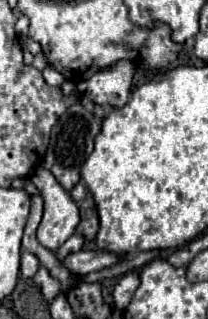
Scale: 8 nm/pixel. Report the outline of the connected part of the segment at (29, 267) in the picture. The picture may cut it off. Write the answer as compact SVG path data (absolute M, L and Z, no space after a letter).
M24 251L22 259L20 259L20 273L22 273L22 277L34 277L34 273L38 271L38 267L40 267L38 257L32 255L32 253L28 253L28 251Z

